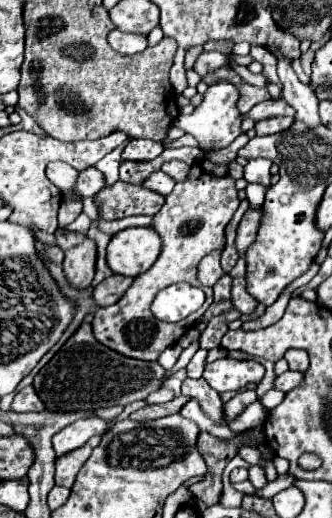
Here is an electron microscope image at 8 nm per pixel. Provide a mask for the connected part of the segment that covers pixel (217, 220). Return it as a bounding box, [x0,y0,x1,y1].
[93,159,239,361]

